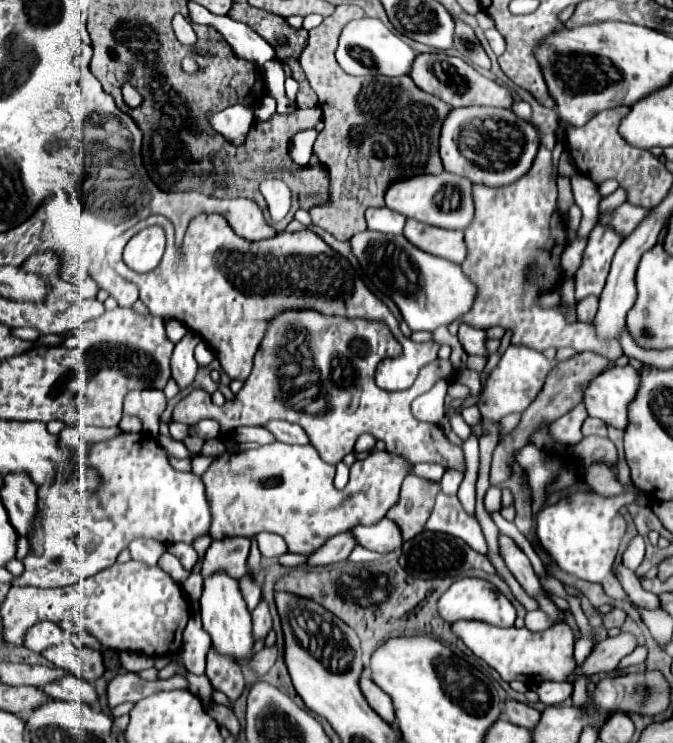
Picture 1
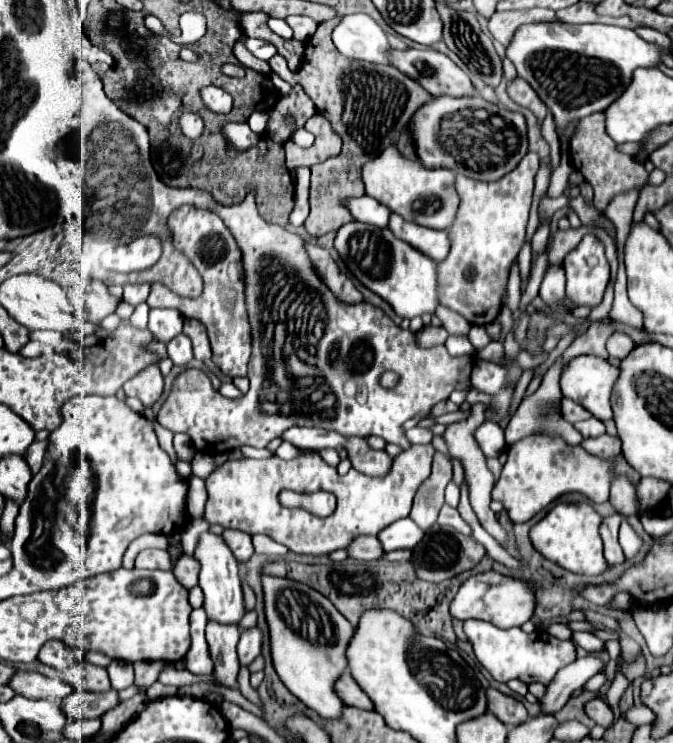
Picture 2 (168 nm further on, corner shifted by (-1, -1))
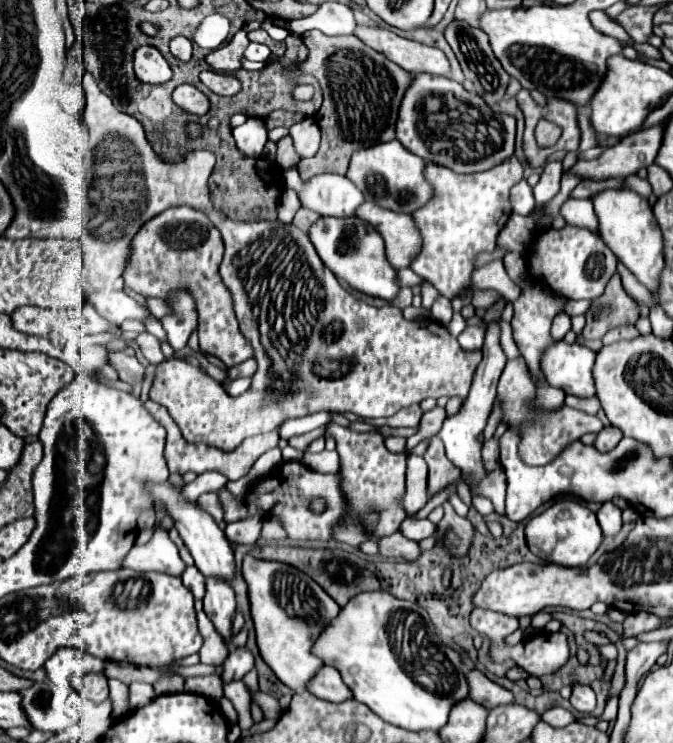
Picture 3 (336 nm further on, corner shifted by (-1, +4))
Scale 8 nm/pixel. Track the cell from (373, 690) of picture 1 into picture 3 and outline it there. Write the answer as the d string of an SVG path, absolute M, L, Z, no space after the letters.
M324 665L316 673L316 677L308 685L308 691L320 699L326 699L332 703L342 703L342 701L352 699L352 691L348 689L348 685L344 685L340 673L336 669L332 669L330 665Z

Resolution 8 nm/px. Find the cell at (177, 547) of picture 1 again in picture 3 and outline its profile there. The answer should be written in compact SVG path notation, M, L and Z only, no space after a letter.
M188 565L182 573L182 583L194 593L196 599L202 599L204 597L204 575L194 567L194 565Z

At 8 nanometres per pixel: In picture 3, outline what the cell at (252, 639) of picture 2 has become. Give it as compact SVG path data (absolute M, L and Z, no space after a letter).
M232 647L228 659L224 661L222 681L242 679L254 667L254 657L248 647Z

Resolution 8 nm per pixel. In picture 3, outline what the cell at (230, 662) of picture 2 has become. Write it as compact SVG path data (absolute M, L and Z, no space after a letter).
M206 579L206 595L204 595L204 611L208 619L212 619L216 631L224 637L226 643L232 641L232 617L236 611L234 591L226 581Z

